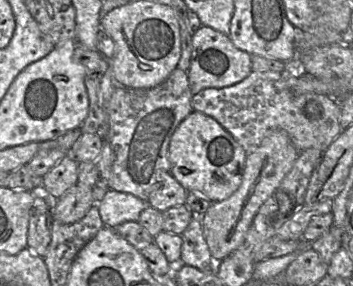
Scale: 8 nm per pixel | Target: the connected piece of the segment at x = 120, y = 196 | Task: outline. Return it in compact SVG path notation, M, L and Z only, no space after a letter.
M109 189L97 206L104 226L116 228L125 222L138 221L148 203L130 193Z

